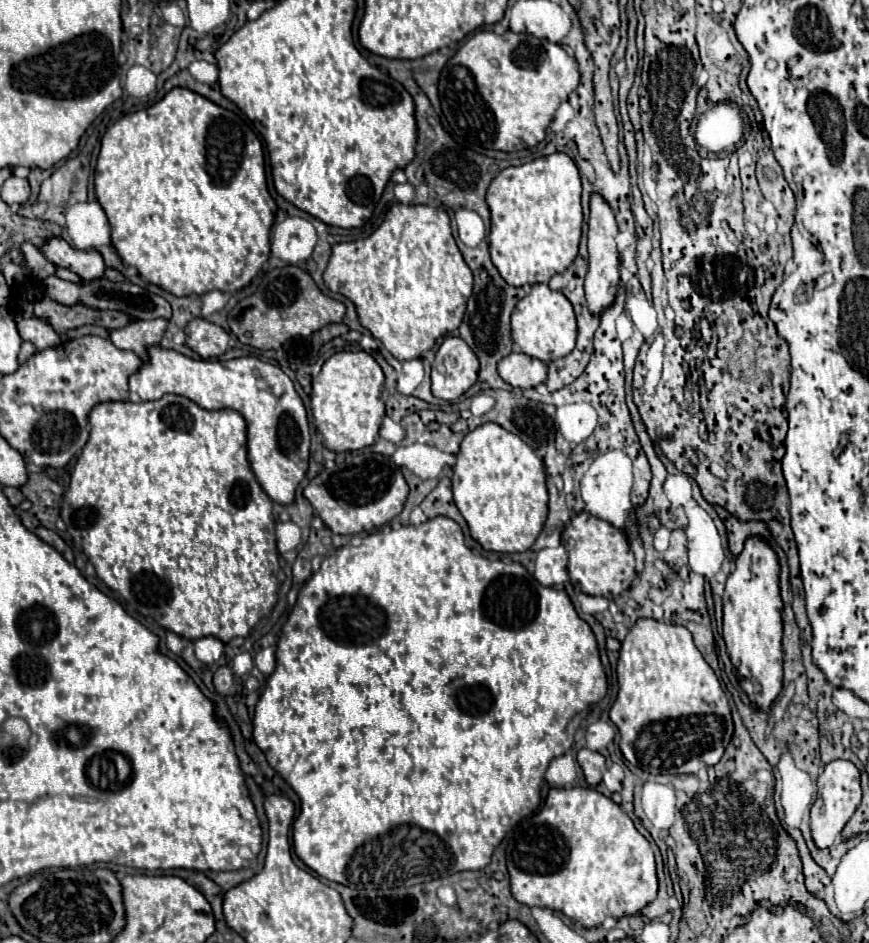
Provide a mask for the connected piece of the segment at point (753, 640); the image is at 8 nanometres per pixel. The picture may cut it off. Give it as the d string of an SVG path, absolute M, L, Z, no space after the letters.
M749 536L741 554L735 558L735 570L727 576L725 594L723 594L723 638L727 644L729 658L737 670L739 682L747 692L749 700L759 710L769 710L773 700L783 688L783 622L781 622L783 602L779 596L779 558L771 544L761 536Z

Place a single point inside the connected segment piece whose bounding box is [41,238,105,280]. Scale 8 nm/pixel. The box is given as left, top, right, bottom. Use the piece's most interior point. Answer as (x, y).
(88, 264)

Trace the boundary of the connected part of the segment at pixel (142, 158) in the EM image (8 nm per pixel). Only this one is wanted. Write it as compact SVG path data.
M177 86L177 88L169 90L157 104L153 104L145 110L133 112L133 114L125 114L113 126L107 128L107 132L101 140L101 152L99 152L97 168L95 168L95 194L111 222L111 242L113 242L117 254L121 256L121 260L125 264L135 266L147 282L161 286L163 290L167 290L175 296L191 296L191 294L201 296L211 290L237 292L251 282L251 278L261 270L261 266L269 258L269 252L271 252L269 250L269 234L271 234L277 206L275 206L275 200L271 198L271 194L267 190L267 182L265 182L265 156L263 156L261 140L251 130L251 126L247 126L237 114L217 106L215 102L207 100L205 96L201 96L189 88Z

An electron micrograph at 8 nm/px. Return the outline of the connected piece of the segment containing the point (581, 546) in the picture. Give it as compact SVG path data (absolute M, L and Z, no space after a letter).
M579 512L571 518L561 538L565 538L563 544L569 552L569 578L581 588L581 592L591 596L605 596L607 600L611 600L613 596L625 592L637 576L631 544L625 532L615 528L613 524L603 522L589 512Z

